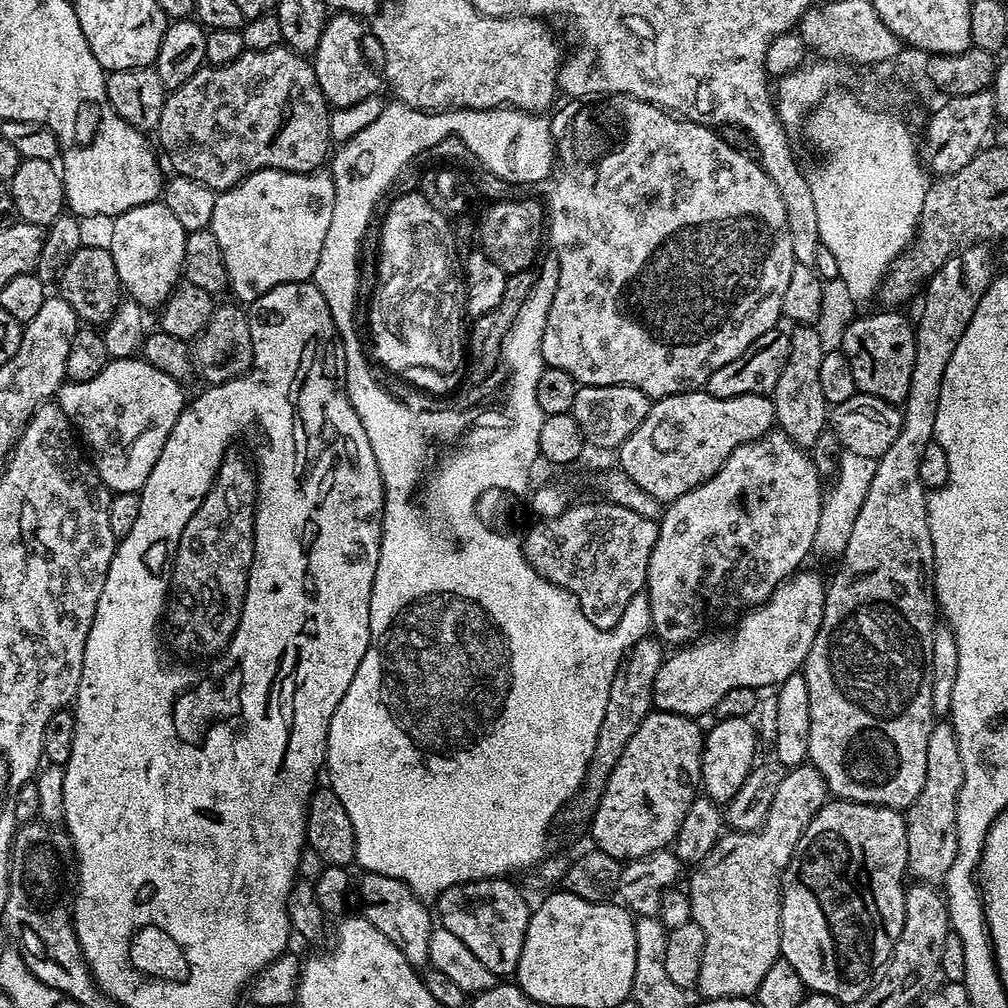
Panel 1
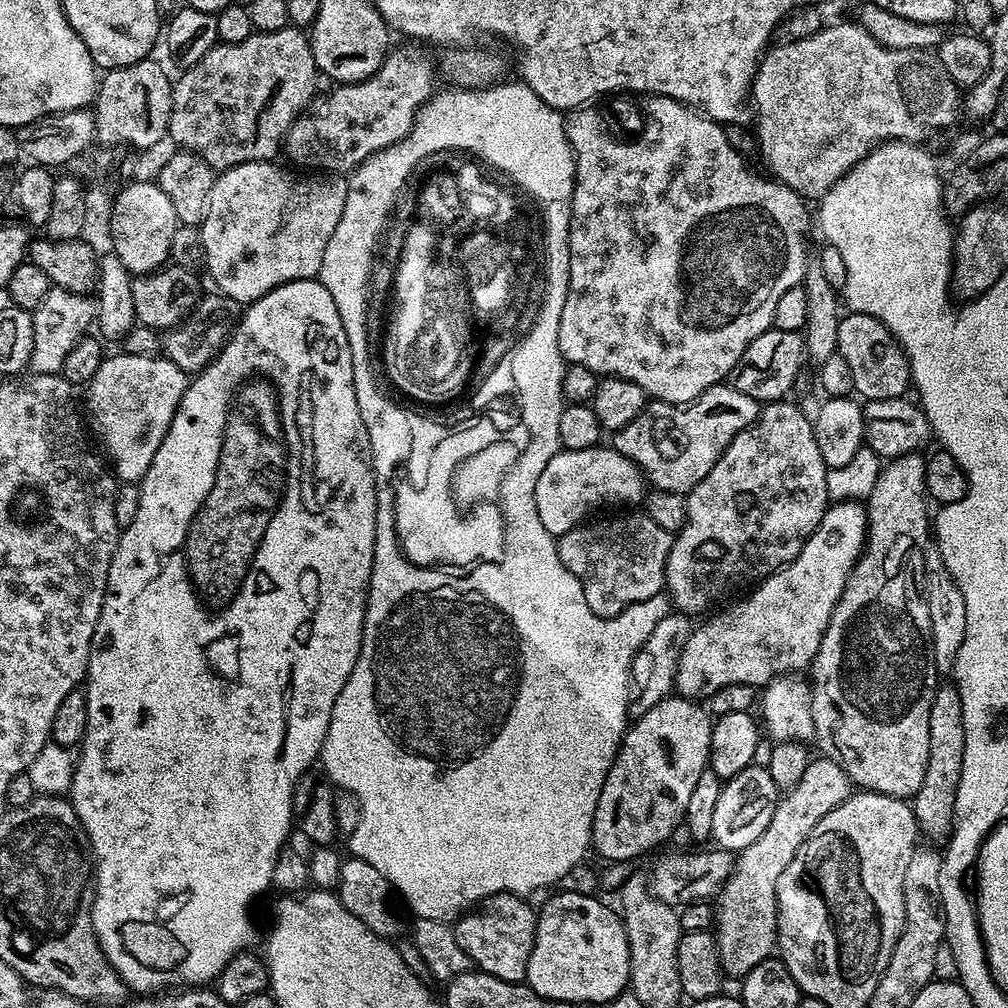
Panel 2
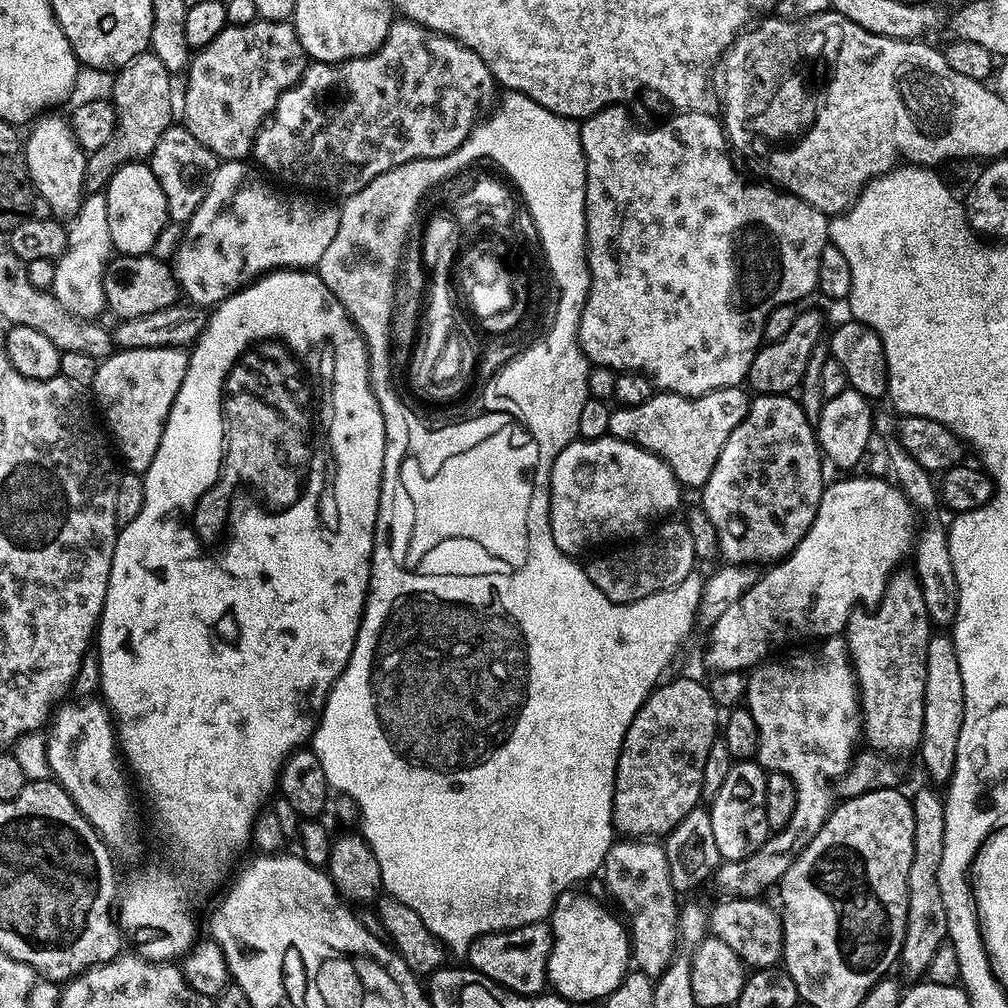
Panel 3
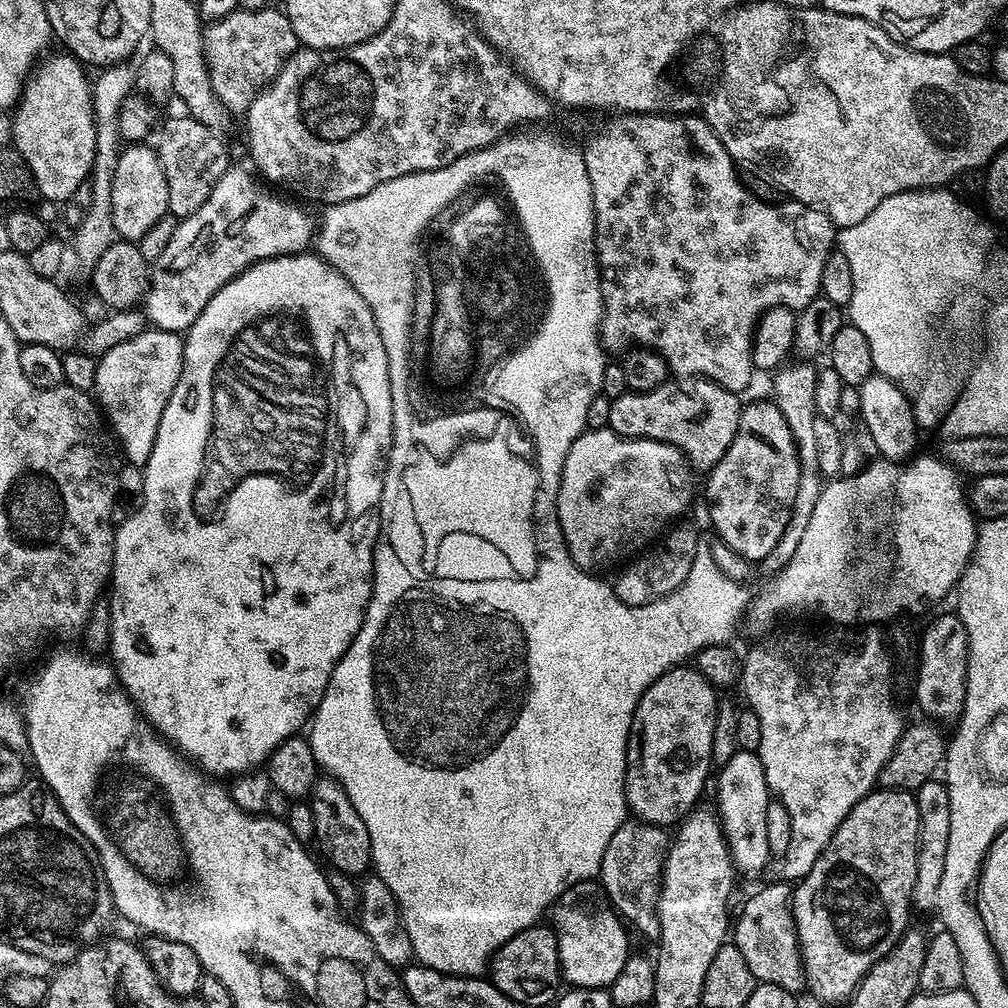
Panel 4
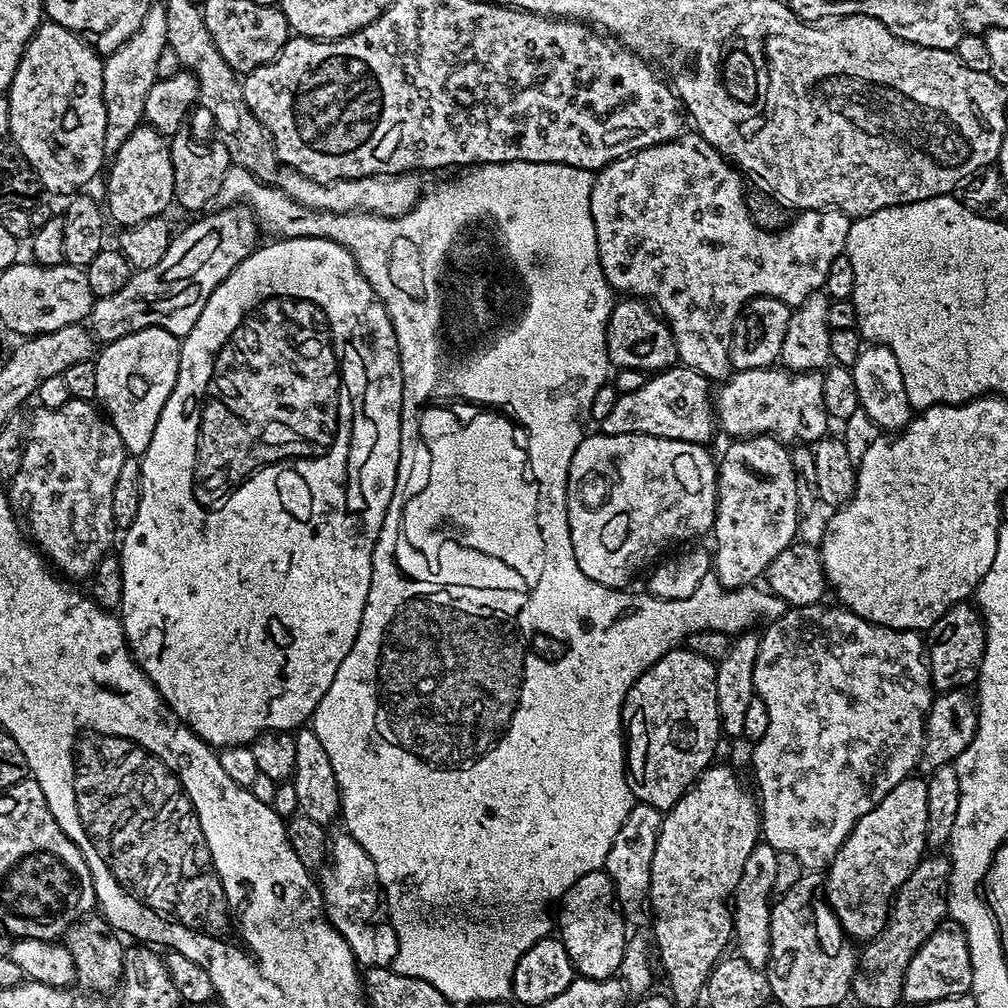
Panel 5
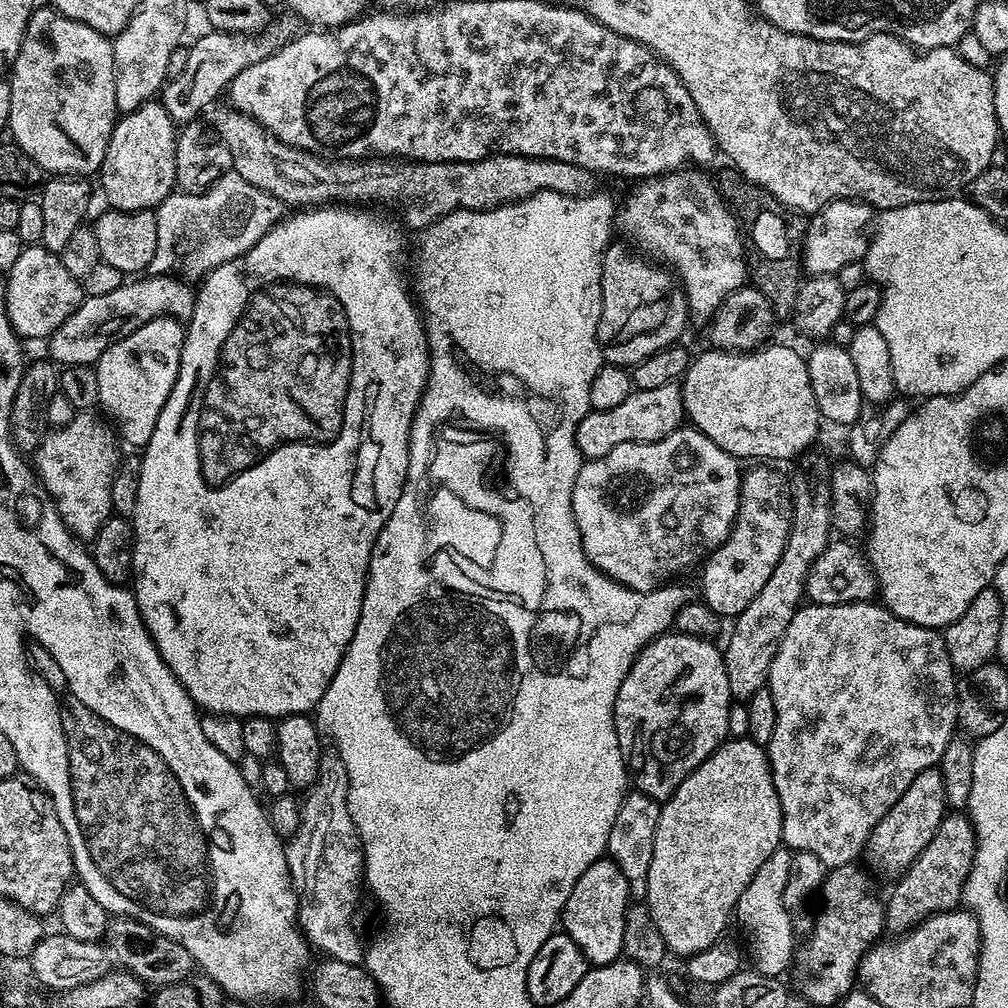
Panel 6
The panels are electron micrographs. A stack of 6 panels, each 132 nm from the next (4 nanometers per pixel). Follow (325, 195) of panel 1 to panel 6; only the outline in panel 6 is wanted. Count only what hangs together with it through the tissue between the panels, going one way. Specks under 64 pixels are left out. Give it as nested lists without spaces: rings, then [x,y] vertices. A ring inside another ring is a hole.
[[[148,274],[133,280],[136,280],[133,284],[132,281],[125,282],[121,288],[110,294],[85,296],[78,310],[74,310],[74,314],[70,314],[70,318],[66,318],[66,322],[62,322],[62,326],[58,326],[58,330],[47,337],[47,355],[60,366],[95,365],[108,347],[129,336],[146,322],[160,316],[170,316],[181,322],[191,320],[196,309],[196,292],[191,283],[172,274]]]

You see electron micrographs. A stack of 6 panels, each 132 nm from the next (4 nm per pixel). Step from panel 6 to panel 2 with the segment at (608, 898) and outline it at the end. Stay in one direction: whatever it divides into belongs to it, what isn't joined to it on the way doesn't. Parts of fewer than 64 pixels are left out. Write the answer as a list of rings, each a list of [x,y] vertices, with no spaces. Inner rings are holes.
[[[560,892],[539,909],[526,983],[539,996],[576,1004],[607,1005],[629,987],[630,950],[624,921],[584,892]]]

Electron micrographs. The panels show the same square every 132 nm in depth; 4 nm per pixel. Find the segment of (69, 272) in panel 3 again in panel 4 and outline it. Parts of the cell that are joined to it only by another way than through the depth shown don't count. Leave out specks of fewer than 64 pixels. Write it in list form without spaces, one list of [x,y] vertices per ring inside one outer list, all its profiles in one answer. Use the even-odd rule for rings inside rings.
[[[121,62],[103,69],[104,72],[92,84],[92,113],[96,123],[96,137],[94,138],[94,162],[92,163],[92,175],[90,177],[90,188],[92,184],[92,201],[88,204],[88,213],[80,220],[80,225],[76,228],[76,237],[70,240],[70,248],[76,251],[76,256],[85,264],[85,269],[91,270],[102,258],[102,254],[112,243],[118,239],[114,230],[114,218],[112,217],[112,207],[110,206],[110,190],[114,182],[114,166],[118,166],[118,158],[122,151],[122,137],[120,134],[120,113],[124,110],[124,99],[133,95],[136,88],[136,68],[128,62]]]

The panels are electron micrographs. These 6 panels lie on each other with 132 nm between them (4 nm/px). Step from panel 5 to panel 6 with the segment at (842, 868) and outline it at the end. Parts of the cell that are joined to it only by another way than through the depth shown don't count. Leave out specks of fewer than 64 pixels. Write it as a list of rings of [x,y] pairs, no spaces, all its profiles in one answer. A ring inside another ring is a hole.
[[[939,767],[927,768],[906,786],[906,794],[890,806],[890,810],[874,826],[866,847],[866,860],[880,872],[903,874],[922,854],[922,850],[934,838],[942,818],[946,814],[946,790],[942,786],[942,774]]]

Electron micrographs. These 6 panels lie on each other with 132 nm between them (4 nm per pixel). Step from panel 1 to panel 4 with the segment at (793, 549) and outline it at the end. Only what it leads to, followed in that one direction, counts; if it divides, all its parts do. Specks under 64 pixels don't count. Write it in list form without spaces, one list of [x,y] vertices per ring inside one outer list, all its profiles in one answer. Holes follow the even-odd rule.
[[[771,399],[745,403],[740,410],[738,434],[726,454],[707,473],[708,500],[712,503],[715,535],[739,556],[753,562],[766,558],[792,517],[794,494],[798,494],[800,459],[790,426]]]

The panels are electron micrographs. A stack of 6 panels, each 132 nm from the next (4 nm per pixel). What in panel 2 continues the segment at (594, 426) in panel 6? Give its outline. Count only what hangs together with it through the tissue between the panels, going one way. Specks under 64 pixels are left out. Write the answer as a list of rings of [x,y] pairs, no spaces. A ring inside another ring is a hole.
[[[721,382],[708,388],[697,398],[696,401],[683,406],[678,404],[661,404],[652,402],[645,406],[642,411],[627,424],[625,428],[615,433],[610,440],[611,447],[630,458],[640,467],[640,471],[650,481],[653,489],[674,494],[687,494],[714,470],[718,458],[730,446],[730,442],[742,430],[756,423],[760,417],[761,401],[750,398],[750,394],[742,394],[738,390],[728,387],[727,383]]]

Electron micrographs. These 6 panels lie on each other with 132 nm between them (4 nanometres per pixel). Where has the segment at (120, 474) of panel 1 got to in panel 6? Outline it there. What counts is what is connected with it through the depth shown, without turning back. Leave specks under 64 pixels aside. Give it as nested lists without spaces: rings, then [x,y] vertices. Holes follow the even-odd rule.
[[[160,316],[156,320],[146,322],[129,336],[117,340],[96,361],[94,367],[98,374],[99,407],[108,411],[107,419],[114,425],[119,439],[125,445],[133,444],[136,447],[133,449],[140,450],[150,442],[154,426],[158,426],[158,414],[162,414],[172,393],[174,382],[178,378],[185,335],[186,328],[181,321],[174,320],[170,316]]]

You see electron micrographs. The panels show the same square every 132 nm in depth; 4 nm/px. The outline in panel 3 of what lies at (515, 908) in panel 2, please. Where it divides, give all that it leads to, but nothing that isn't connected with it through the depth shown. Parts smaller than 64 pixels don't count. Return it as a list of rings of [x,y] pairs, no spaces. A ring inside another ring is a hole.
[[[547,923],[527,924],[503,932],[479,936],[466,953],[467,967],[490,978],[519,996],[539,996],[548,984],[548,959],[552,949],[552,929]]]

